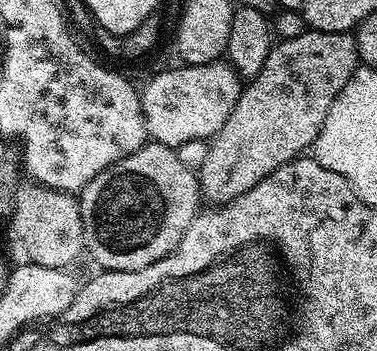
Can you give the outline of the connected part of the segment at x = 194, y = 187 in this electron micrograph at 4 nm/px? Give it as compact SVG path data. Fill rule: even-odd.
M146 142L139 150L127 154L127 158L103 170L103 174L91 178L91 182L87 182L87 186L79 193L79 203L87 256L89 252L90 258L98 264L98 269L107 272L134 272L143 270L143 266L151 266L151 262L159 262L159 258L171 254L171 250L179 246L179 238L187 234L187 226L191 226L196 218L203 197L196 171L179 162L175 148Z

